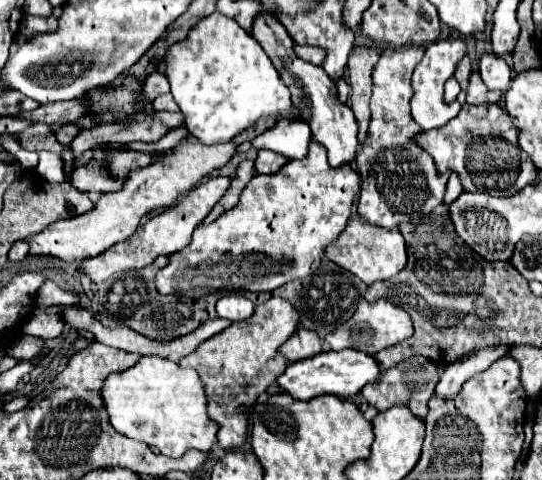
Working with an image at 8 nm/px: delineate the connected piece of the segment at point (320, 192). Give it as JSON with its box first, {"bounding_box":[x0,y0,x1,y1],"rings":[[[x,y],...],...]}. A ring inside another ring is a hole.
{"bounding_box":[156,142,360,298],"rings":[[[312,142],[310,152],[304,160],[288,162],[282,166],[282,170],[270,176],[256,174],[246,184],[240,194],[240,202],[232,210],[228,210],[210,224],[200,224],[192,234],[192,242],[186,248],[174,252],[170,256],[170,262],[156,274],[156,288],[162,294],[198,298],[212,292],[272,292],[290,280],[306,278],[320,268],[320,260],[324,256],[326,246],[334,242],[346,228],[358,192],[360,176],[356,174],[356,170],[348,166],[338,170],[332,168],[326,160],[326,148],[322,148],[322,144],[318,142]]]}

